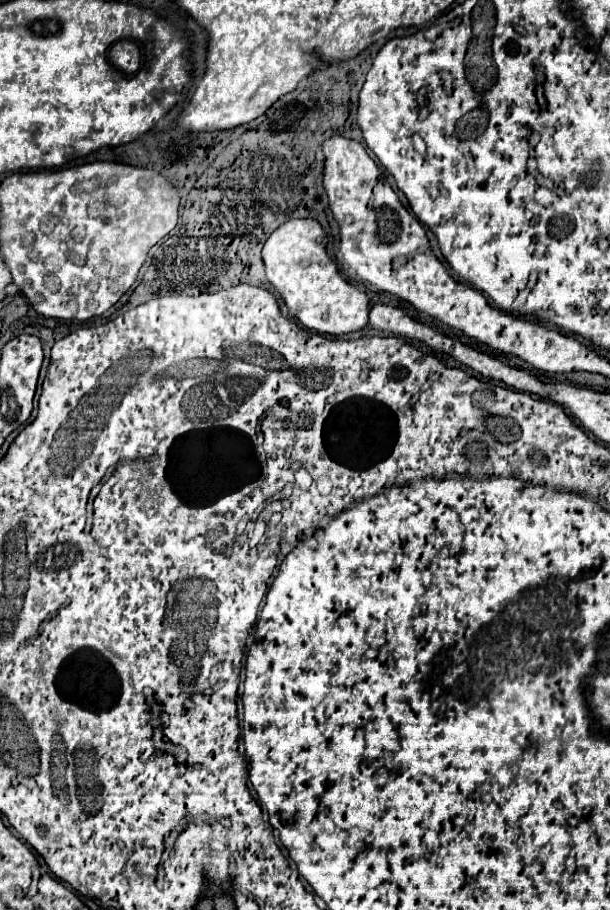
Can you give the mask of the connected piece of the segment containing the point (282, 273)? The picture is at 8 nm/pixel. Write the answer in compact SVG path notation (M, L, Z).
M298 218L278 226L266 240L262 258L268 282L286 302L290 316L308 330L340 336L368 324L370 298L340 276L336 262L326 252L326 232L316 220Z

